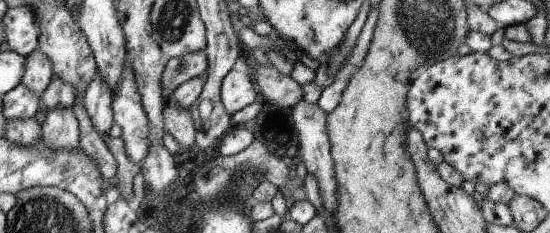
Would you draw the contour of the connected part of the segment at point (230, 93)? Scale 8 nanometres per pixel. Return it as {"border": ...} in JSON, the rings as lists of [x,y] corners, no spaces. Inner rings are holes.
{"border":[[[229,70],[220,83],[220,100],[225,111],[231,115],[255,101],[255,85],[248,73]]]}

